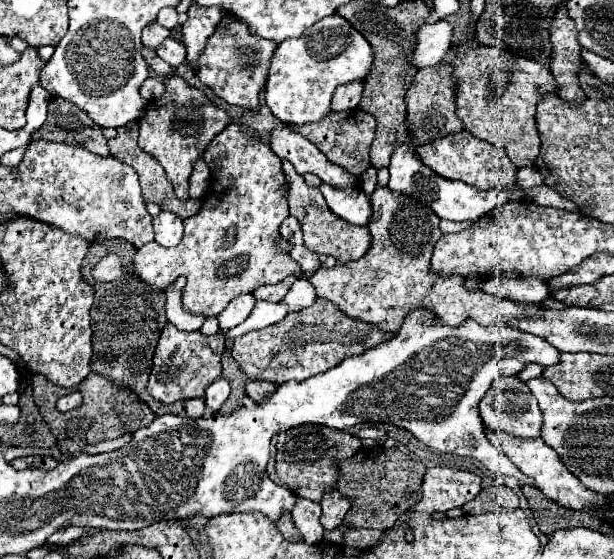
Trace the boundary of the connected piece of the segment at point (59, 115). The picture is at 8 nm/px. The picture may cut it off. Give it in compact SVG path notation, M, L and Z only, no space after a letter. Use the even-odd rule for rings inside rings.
M63 98L49 100L49 116L45 124L37 132L33 132L31 140L65 142L109 156L109 146L107 138L103 136L103 128L97 126L87 116L87 112L79 110L75 104Z

